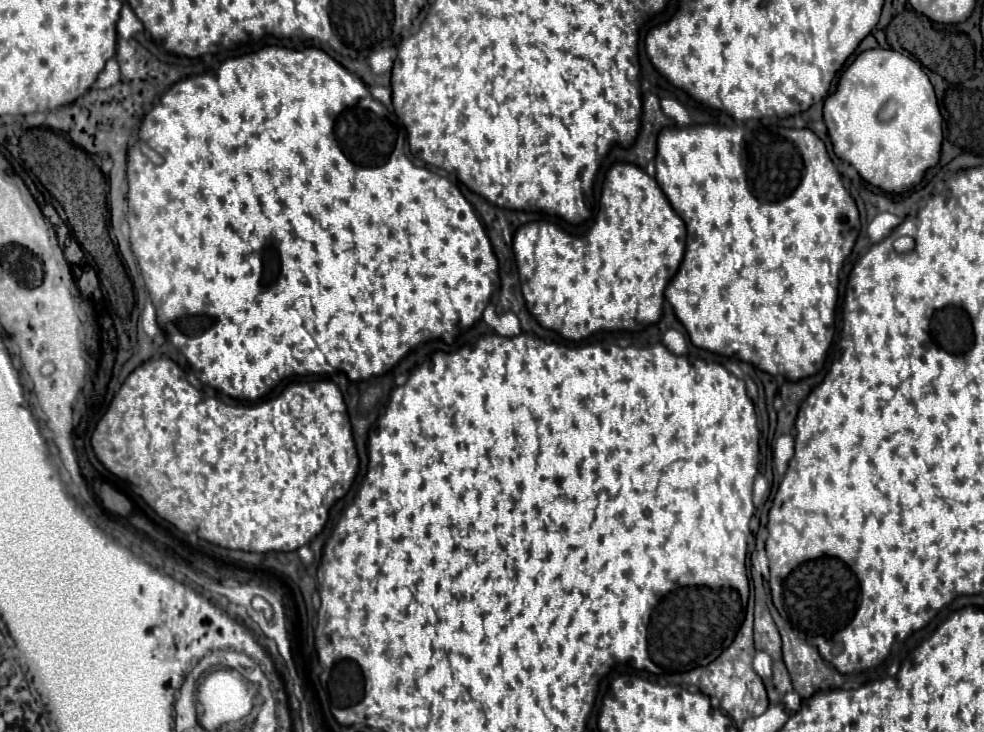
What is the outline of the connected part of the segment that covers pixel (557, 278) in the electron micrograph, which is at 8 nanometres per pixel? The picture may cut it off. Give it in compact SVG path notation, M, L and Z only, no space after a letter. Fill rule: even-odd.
M616 162L608 172L600 194L596 222L580 236L570 236L552 222L530 222L520 226L514 236L514 256L522 294L528 310L550 330L560 332L566 340L582 340L598 330L640 330L658 322L662 314L664 290L684 256L686 226L670 208L656 180L640 166Z

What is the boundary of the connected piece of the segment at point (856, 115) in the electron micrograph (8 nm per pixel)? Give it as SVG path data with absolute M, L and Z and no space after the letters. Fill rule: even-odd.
M872 48L858 54L842 72L836 90L824 100L824 122L836 156L850 162L866 182L886 192L904 192L916 186L924 172L940 160L942 116L934 88L921 64L896 50Z

